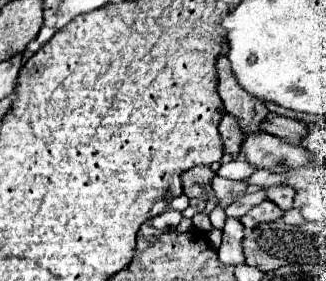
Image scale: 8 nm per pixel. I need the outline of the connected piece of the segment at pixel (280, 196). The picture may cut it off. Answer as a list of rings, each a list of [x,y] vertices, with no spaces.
[[[285,185],[269,187],[267,189],[267,199],[273,201],[283,211],[287,211],[287,209],[293,207],[293,195],[295,195],[295,189],[293,187],[285,187]]]

